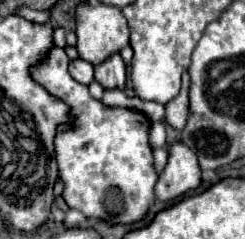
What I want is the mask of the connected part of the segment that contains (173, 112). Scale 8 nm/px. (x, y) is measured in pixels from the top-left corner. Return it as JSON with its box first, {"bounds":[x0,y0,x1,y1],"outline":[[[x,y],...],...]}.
{"bounds":[165,72,189,130],"outline":[[[185,72],[181,92],[171,102],[165,104],[165,122],[177,130],[183,130],[185,120],[189,116],[189,96],[187,94],[189,94],[189,74]]]}

